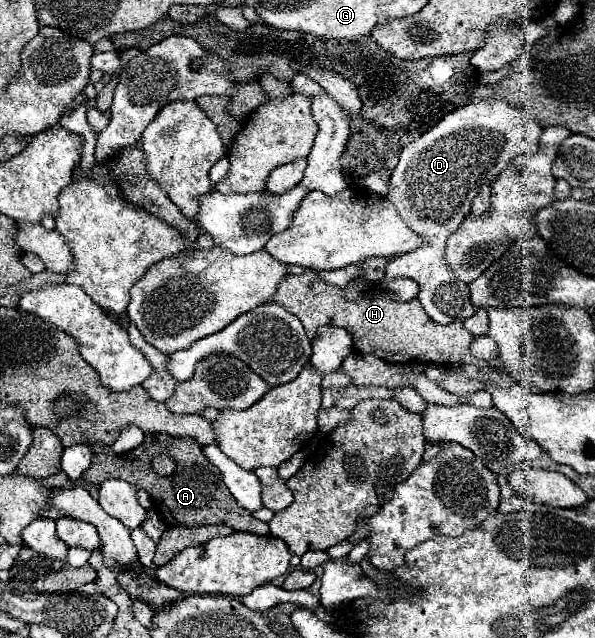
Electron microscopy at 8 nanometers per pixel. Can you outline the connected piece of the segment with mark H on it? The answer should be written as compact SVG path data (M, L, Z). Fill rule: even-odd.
M304 270L298 276L286 276L278 284L278 290L274 294L274 300L284 306L288 312L296 314L308 334L308 338L314 338L316 328L330 324L340 326L350 332L354 340L354 350L358 354L372 354L386 362L426 362L426 364L440 364L440 366L454 366L454 364L474 364L478 368L486 368L488 364L474 358L468 350L474 336L466 332L462 322L454 320L448 326L440 326L434 320L430 320L418 300L412 300L410 304L392 300L390 294L378 286L370 284L364 292L358 294L358 298L348 300L346 292L334 284L328 284L322 280L322 276L314 270Z

